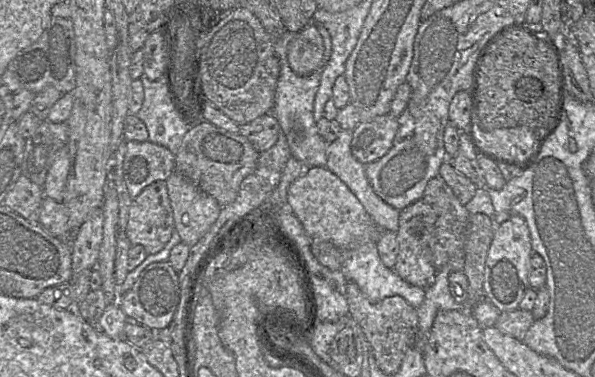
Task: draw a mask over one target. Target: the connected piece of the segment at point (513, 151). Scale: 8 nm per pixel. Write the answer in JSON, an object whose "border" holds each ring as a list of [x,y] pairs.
{"border":[[[477,110],[471,111],[470,126],[476,145],[485,155],[503,161],[525,162],[529,159],[534,137],[524,128],[484,131],[479,125]]]}

